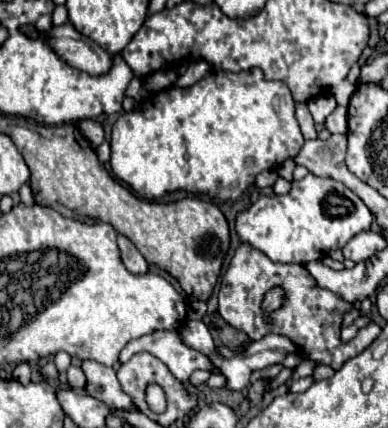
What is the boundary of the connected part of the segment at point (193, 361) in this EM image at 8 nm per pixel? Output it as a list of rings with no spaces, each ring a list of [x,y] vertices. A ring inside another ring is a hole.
[[[154,332],[134,340],[122,350],[120,360],[128,360],[130,358],[128,354],[141,351],[147,351],[162,360],[168,366],[168,370],[174,374],[174,378],[182,384],[188,382],[194,370],[218,372],[214,362],[204,352],[184,344],[178,332]]]

